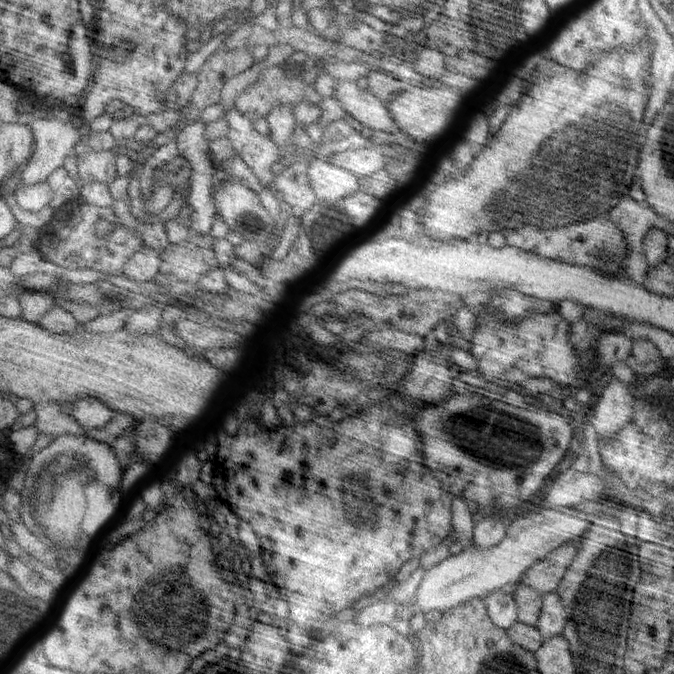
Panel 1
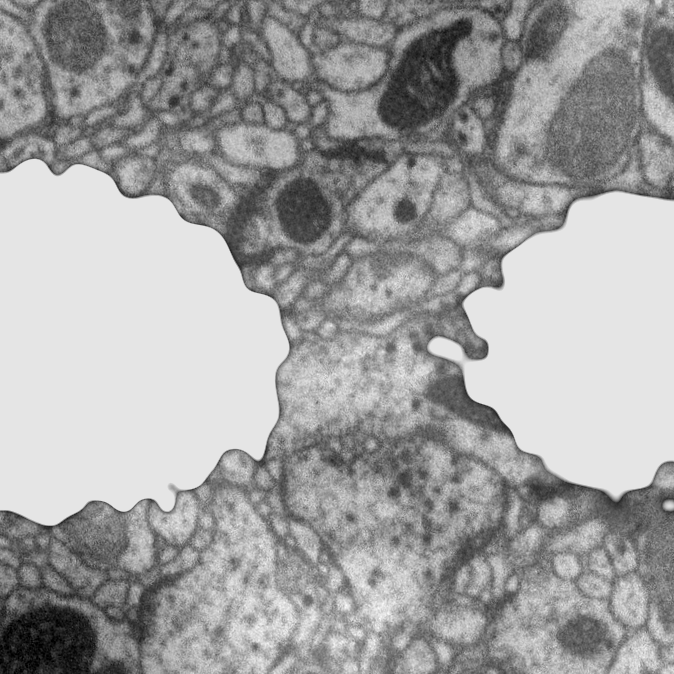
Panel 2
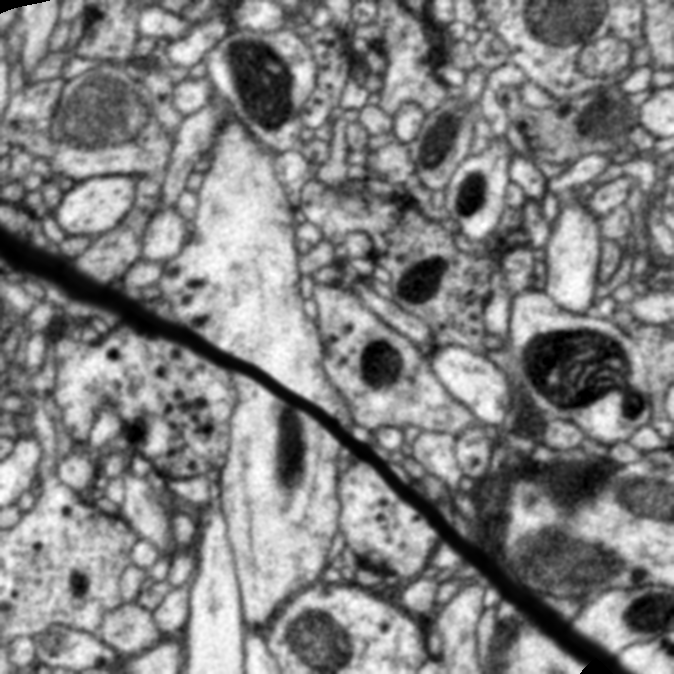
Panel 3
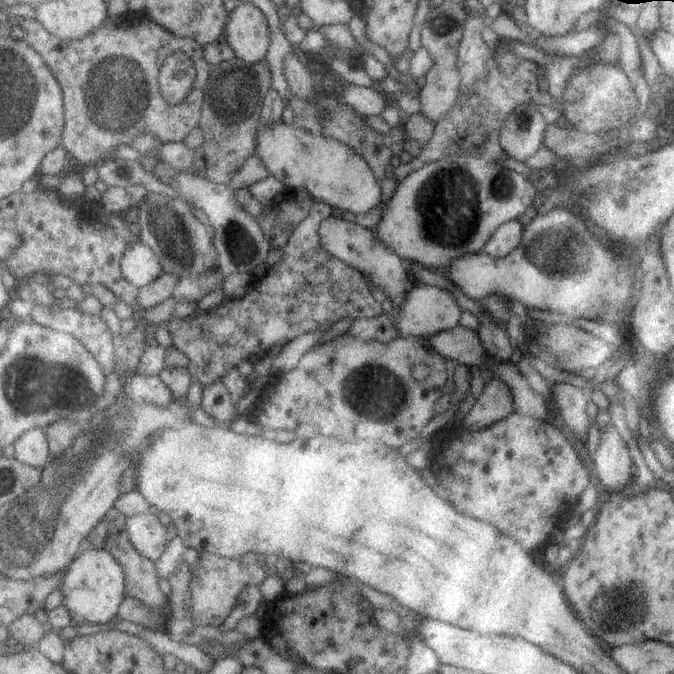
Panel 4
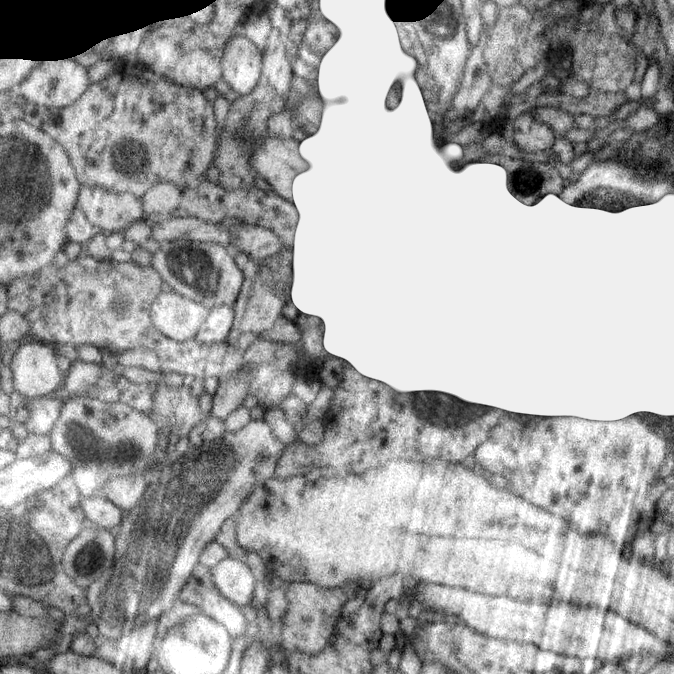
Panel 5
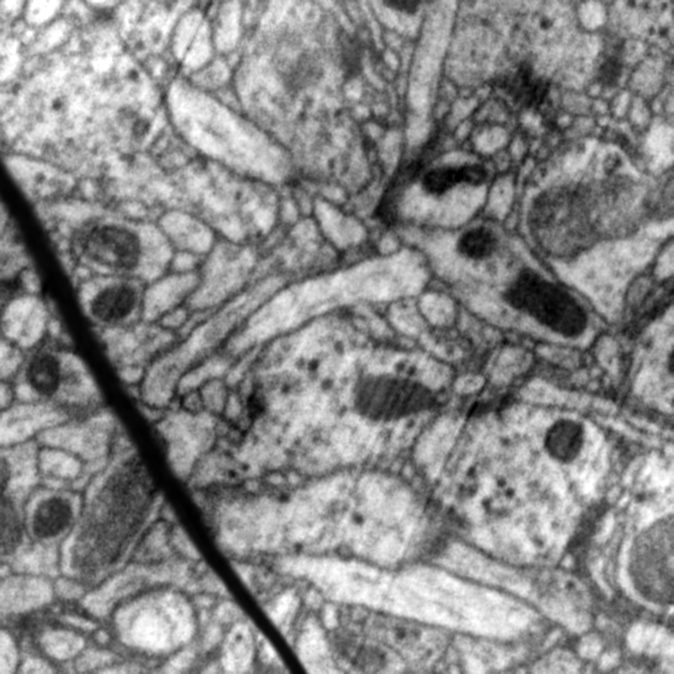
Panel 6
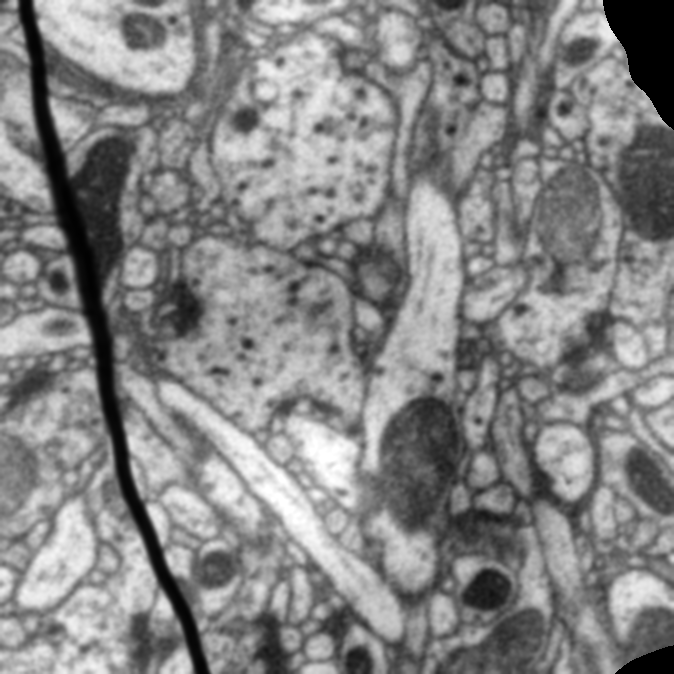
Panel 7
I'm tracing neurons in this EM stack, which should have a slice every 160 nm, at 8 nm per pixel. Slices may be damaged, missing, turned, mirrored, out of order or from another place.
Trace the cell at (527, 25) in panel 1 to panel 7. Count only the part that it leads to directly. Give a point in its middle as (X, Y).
(21, 266)

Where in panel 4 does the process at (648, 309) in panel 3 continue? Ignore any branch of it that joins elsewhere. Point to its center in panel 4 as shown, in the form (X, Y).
(442, 30)

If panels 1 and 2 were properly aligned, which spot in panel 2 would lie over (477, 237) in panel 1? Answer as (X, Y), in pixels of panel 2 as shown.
(496, 212)

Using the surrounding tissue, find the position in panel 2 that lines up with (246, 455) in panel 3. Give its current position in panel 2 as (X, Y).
(481, 447)

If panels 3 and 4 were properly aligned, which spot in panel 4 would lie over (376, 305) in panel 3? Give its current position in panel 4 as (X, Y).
(305, 370)

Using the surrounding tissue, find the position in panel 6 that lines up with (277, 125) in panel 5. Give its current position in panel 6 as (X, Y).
(233, 110)

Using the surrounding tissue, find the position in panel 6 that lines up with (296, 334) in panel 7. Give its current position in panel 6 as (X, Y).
(320, 432)

